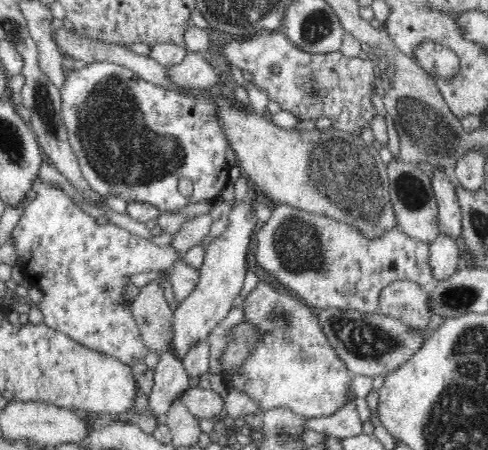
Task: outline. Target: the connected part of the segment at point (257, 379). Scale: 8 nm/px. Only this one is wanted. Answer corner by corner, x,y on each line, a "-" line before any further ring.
265,279
256,286
245,297
242,308
244,321
250,323
255,329
259,329
260,336
249,355
242,361
240,368
227,381
228,385
232,389
247,394
263,411
269,411
275,407
286,407
303,418
325,417
336,412
348,403
353,375
333,346
329,344
317,320
316,309
303,303
292,293
283,291
283,287
279,287
279,291
276,291
273,283

